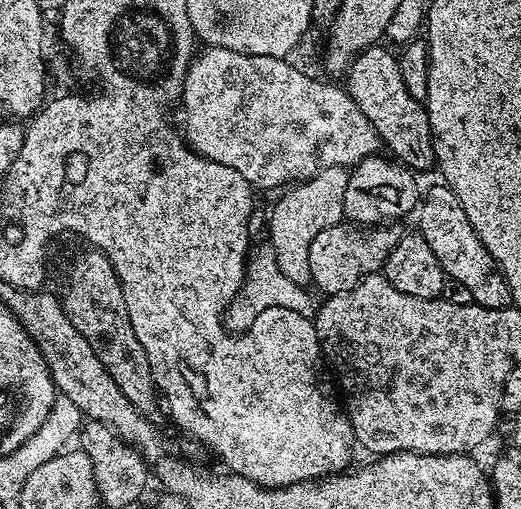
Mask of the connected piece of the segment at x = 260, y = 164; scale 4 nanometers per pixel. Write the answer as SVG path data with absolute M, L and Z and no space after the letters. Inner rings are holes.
M205 46L189 65L189 74L185 77L185 87L181 89L179 99L179 111L181 110L179 129L185 141L189 143L189 149L219 164L227 164L227 168L235 168L235 172L239 172L239 176L243 176L243 180L247 180L249 185L258 191L273 190L276 186L284 187L286 184L296 184L304 179L312 178L322 166L344 166L346 168L358 166L364 158L369 158L382 149L381 137L375 132L371 120L367 120L367 116L359 112L359 104L351 100L348 89L341 87L340 90L339 87L332 86L329 82L320 82L319 79L304 74L299 67L292 66L291 63L292 61L275 56L255 56L243 52L231 52L229 48Z

